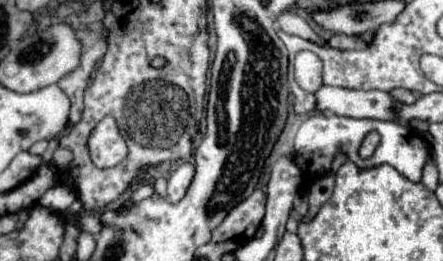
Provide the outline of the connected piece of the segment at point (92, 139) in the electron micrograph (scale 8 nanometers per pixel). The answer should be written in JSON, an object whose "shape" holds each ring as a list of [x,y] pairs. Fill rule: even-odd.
{"shape":[[[105,116],[89,134],[87,148],[97,168],[111,168],[127,156],[127,144],[113,116]]]}

